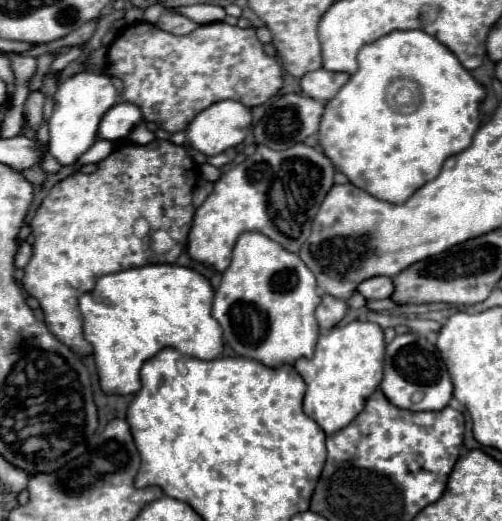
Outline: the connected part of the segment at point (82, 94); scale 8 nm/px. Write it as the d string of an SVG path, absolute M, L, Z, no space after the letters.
M81 71L59 83L53 99L55 107L49 119L49 153L61 165L71 165L97 141L99 121L105 111L117 103L117 91L103 73Z

